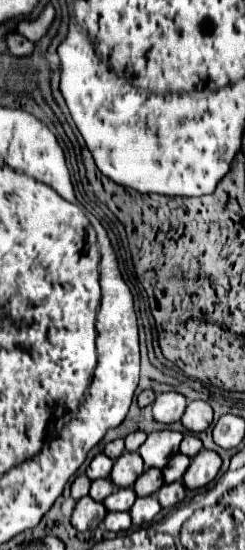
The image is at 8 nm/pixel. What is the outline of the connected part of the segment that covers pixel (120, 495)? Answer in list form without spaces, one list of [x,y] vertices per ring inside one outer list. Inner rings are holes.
[[[124,487],[124,489],[116,489],[108,499],[104,499],[104,505],[108,511],[128,511],[136,501],[134,489],[132,487]]]

